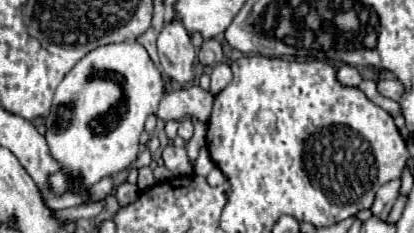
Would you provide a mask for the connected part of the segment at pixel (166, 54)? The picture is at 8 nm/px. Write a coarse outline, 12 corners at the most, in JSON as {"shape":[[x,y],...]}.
{"shape":[[179,22],[157,38],[161,70],[193,84],[197,50]]}

